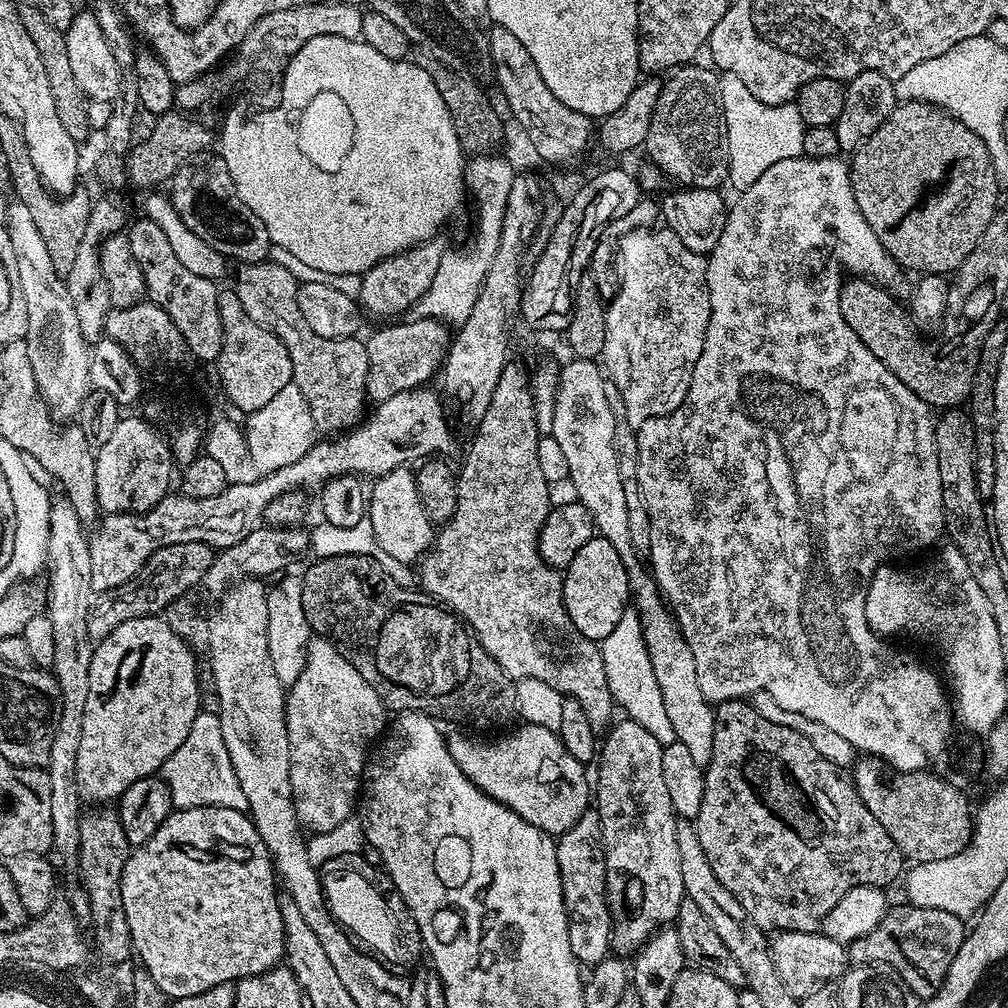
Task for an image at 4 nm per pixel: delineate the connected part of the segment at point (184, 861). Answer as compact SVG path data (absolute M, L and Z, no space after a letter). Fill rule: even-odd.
M233 808L173 810L166 818L166 822L162 822L162 826L158 826L158 830L154 830L154 838L150 838L144 844L133 847L129 851L128 861L122 870L122 910L126 910L126 922L130 926L135 955L138 957L139 963L160 983L162 990L172 1000L197 996L202 994L202 990L210 990L210 986L239 982L248 976L257 976L268 972L285 959L282 910L276 888L278 889L278 873L273 865L272 856L262 842L252 817L247 811L239 812Z

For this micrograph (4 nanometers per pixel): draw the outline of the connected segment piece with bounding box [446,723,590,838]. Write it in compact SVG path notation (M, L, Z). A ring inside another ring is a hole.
M521 723L520 728L513 730L509 736L500 736L497 740L475 740L472 736L463 736L460 732L448 732L446 739L450 758L458 762L458 770L474 782L490 798L504 804L514 814L518 814L530 826L547 832L553 838L560 837L578 818L582 818L584 812L590 808L590 776L584 773L585 765L575 760L566 750L566 746L553 729L541 724Z

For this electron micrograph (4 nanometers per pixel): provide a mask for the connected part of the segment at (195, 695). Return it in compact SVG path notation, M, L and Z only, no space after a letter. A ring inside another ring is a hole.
M163 615L139 616L130 618L130 622L122 622L114 634L105 640L99 641L93 647L92 661L90 662L90 695L86 697L86 714L82 718L82 743L78 746L78 790L85 801L93 800L96 804L104 804L107 800L119 801L120 796L134 782L147 776L155 776L163 769L166 758L186 742L186 734L190 734L190 726L194 726L194 718L200 711L200 672L196 668L197 657L188 647L182 637L174 632L172 627L164 621Z

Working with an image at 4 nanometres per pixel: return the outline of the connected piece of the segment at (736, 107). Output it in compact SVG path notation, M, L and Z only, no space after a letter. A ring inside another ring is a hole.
M729 72L720 76L720 89L722 90L724 131L728 149L726 180L729 180L736 190L754 186L754 182L758 182L758 178L762 178L762 174L766 174L766 170L770 170L770 166L774 166L774 162L782 162L782 158L794 158L803 153L806 125L795 103L767 104L762 102L758 98L754 98L754 94L750 94L750 90L746 90L746 86L743 84L742 78L738 78L738 74Z

